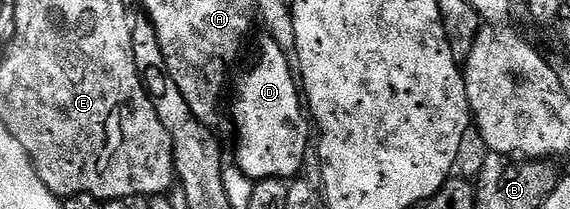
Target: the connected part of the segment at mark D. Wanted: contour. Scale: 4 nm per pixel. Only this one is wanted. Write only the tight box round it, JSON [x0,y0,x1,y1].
[234,38,312,182]

